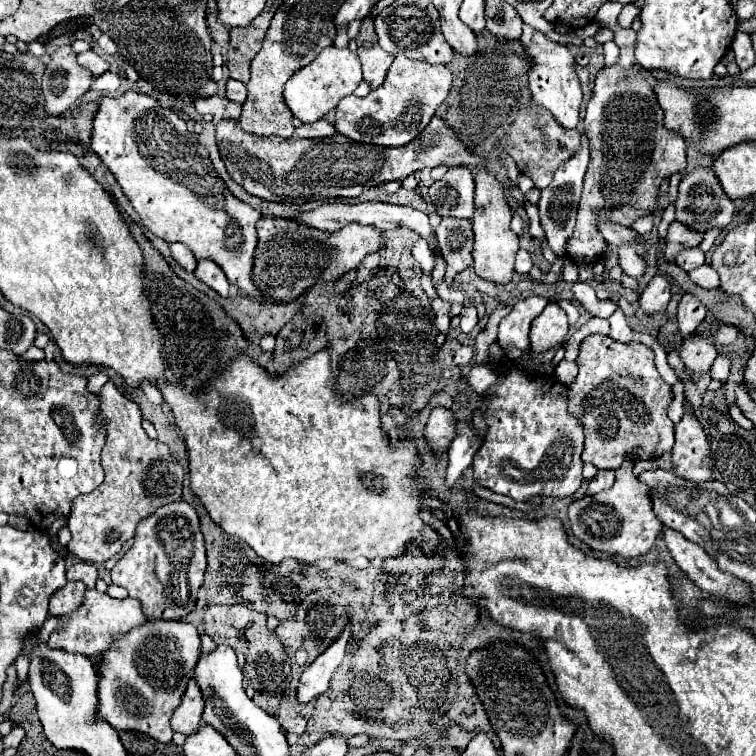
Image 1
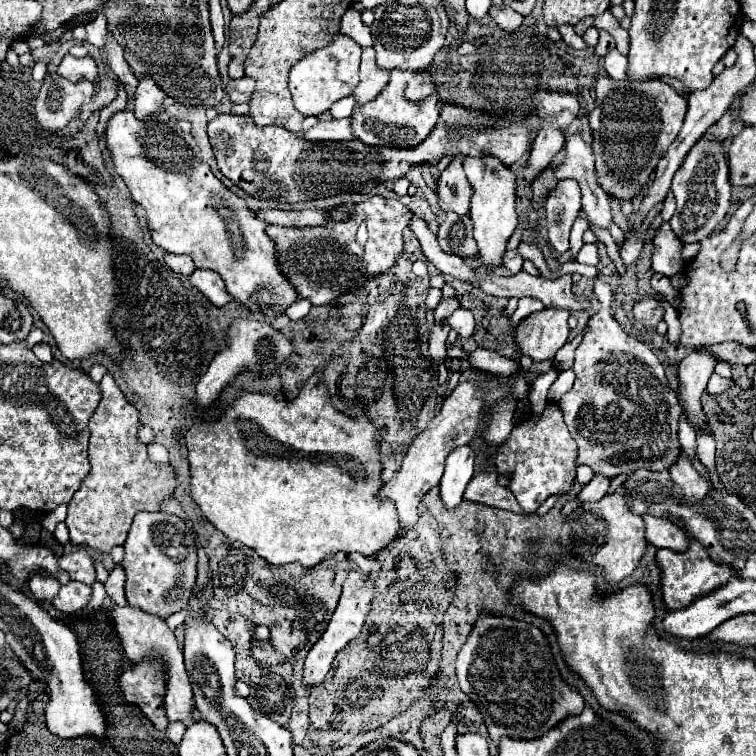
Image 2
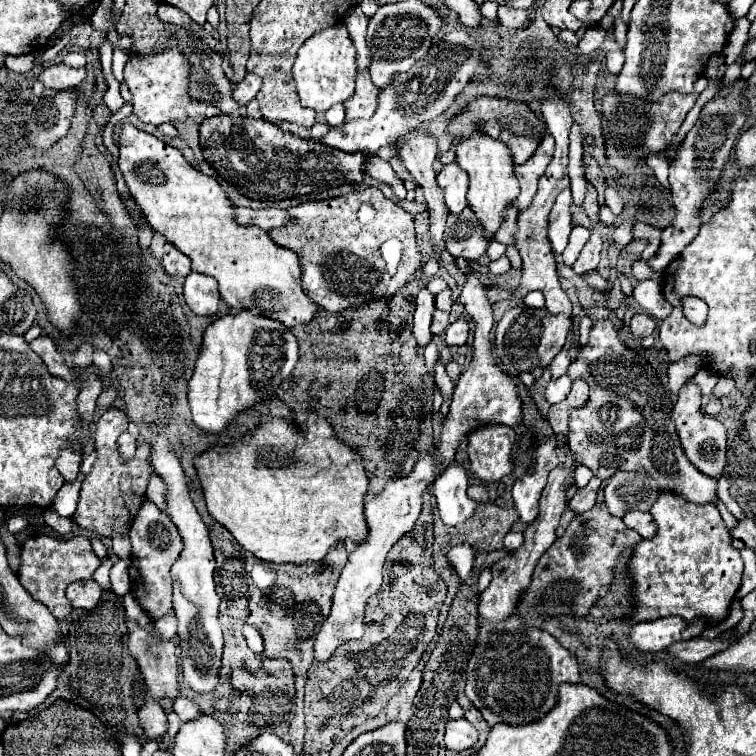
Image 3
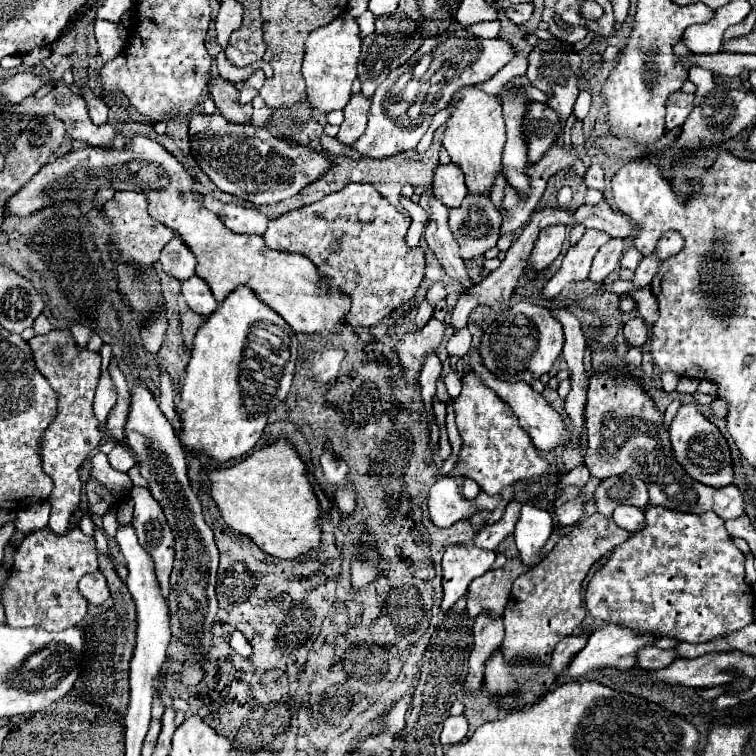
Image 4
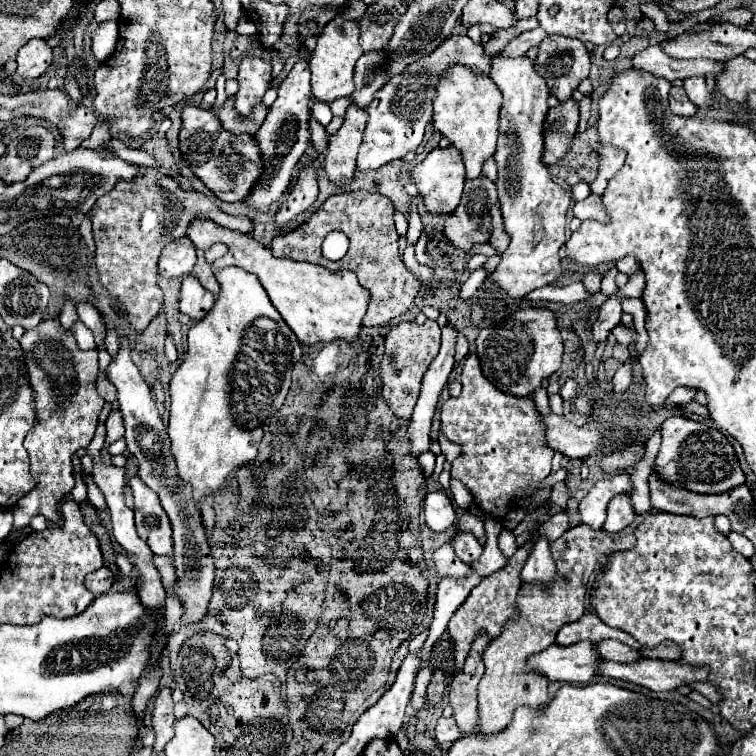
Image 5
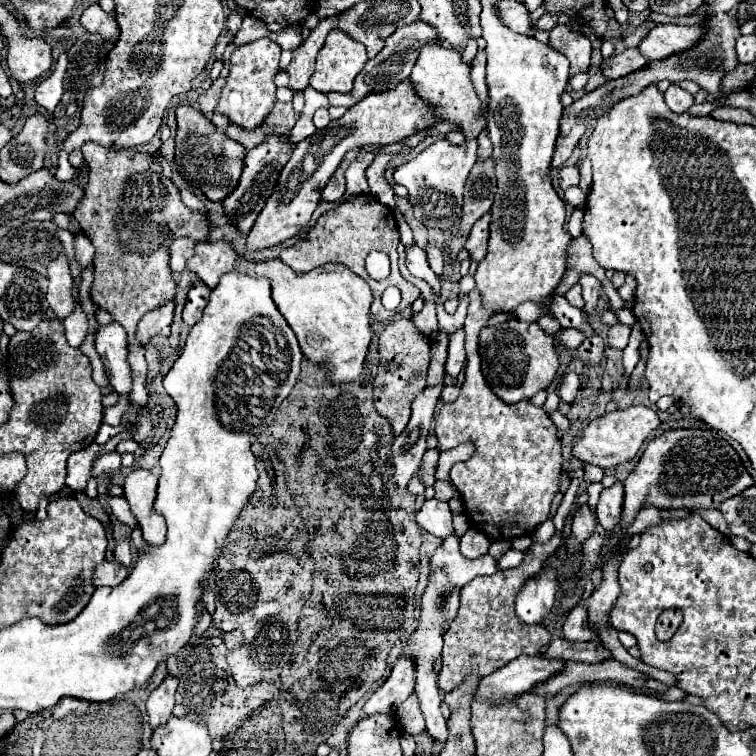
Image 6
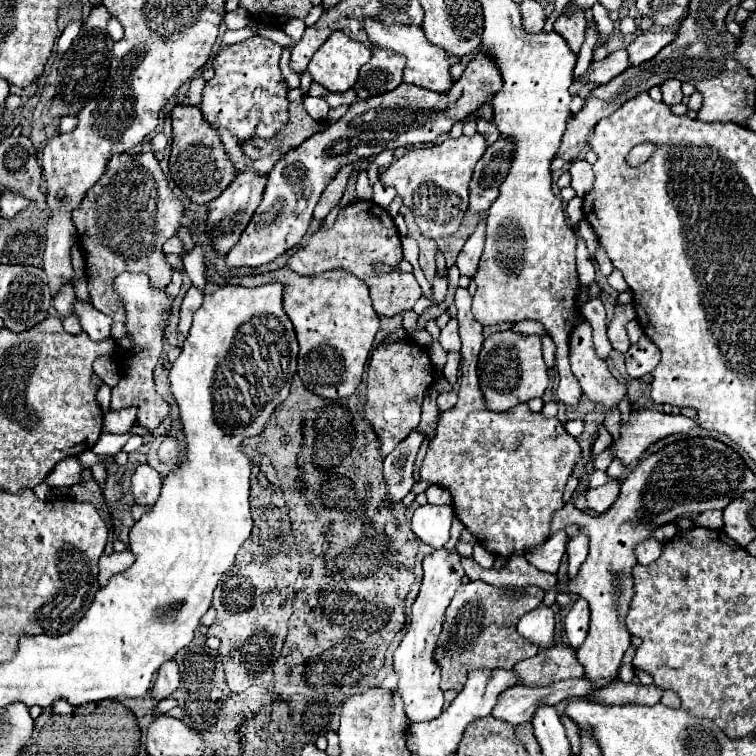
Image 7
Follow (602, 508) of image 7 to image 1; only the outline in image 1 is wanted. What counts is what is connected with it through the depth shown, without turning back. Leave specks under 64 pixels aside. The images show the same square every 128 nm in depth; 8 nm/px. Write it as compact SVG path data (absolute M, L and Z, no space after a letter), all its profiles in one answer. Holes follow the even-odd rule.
M672 528L662 530L662 540L666 542L666 548L670 550L676 564L704 592L714 596L724 596L740 604L746 604L746 600L750 600L748 588L744 588L746 582L736 576L720 572L716 560L710 558L704 548L686 540L680 532Z

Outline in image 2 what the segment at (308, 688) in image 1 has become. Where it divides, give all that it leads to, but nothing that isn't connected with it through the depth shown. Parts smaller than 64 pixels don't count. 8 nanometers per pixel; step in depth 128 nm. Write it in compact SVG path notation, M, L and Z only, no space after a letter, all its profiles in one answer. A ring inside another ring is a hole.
M348 572L348 578L342 586L342 596L340 596L340 602L332 614L332 620L326 628L326 632L322 634L322 638L310 648L308 656L306 656L306 662L304 662L304 684L306 686L314 686L314 684L320 684L326 676L326 672L330 670L330 664L334 660L334 656L338 654L338 650L342 650L350 640L358 638L360 632L362 632L362 626L366 622L366 616L370 612L370 602L372 602L372 596L374 596L374 586L376 586L376 580L380 578L380 574L376 576L364 576L360 572Z

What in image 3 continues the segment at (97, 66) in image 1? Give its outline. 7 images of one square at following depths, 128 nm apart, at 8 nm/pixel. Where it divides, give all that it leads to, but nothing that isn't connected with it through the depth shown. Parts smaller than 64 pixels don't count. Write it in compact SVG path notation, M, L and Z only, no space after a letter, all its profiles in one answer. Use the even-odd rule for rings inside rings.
M58 64L58 66L42 68L42 72L38 76L26 76L26 84L28 84L28 88L32 88L32 84L38 80L46 88L68 90L72 86L78 86L84 78L86 78L86 70L84 68L68 68L64 64Z

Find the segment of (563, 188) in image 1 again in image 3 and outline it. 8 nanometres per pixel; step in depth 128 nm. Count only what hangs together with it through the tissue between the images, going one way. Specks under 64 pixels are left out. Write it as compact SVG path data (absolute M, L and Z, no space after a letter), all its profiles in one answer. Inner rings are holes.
M568 188L568 190L560 192L548 217L548 240L550 240L554 254L562 254L569 241L572 230L570 204L572 204L572 196L570 196L570 188Z

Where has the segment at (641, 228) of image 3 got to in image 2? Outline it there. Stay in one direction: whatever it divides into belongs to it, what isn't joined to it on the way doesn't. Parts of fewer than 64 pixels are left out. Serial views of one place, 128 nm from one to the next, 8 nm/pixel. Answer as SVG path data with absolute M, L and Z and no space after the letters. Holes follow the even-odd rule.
M664 222L654 234L654 266L652 266L652 270L660 272L668 278L678 274L684 266L684 262L680 258L680 250L682 250L680 240L676 240L676 236L672 234L670 224Z

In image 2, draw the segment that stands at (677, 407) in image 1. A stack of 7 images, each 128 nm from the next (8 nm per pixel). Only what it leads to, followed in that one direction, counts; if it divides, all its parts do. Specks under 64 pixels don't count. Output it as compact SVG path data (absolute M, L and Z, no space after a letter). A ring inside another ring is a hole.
M681 416L678 425L678 438L681 446L683 447L686 455L689 457L692 465L698 471L698 473L704 479L708 479L709 471L708 469L699 461L696 455L697 442L696 442L696 432L688 424L686 417Z

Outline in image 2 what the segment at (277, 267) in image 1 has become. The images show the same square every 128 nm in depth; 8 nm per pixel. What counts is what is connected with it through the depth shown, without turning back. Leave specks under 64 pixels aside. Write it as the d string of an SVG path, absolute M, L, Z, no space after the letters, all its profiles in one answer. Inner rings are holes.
M370 196L358 204L346 204L346 208L350 212L348 220L332 220L332 224L314 228L286 228L286 226L266 228L268 236L276 242L282 272L296 286L298 296L310 300L314 306L328 306L338 296L360 288L372 276L388 272L392 266L396 266L396 260L404 252L404 230L408 228L408 220L412 220L412 212L400 200Z

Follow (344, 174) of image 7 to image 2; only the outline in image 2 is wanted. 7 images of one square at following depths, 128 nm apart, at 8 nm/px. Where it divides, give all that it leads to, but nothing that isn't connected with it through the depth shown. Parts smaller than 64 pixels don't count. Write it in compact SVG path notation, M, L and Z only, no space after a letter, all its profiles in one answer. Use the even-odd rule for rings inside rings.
M362 48L360 82L352 92L352 96L356 98L356 108L374 100L384 90L384 84L388 84L388 76L378 70L376 60L374 60L374 50L372 48Z

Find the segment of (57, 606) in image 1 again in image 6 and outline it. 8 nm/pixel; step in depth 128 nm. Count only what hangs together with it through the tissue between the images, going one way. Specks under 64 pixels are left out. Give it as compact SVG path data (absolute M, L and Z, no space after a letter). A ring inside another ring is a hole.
M104 560L94 574L94 586L118 586L128 576L128 568L120 562Z

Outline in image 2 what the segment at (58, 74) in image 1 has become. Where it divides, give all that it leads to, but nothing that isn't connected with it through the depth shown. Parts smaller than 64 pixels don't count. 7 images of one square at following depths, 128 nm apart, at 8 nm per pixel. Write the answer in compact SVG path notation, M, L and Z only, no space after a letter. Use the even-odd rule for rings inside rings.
M52 74L50 80L44 80L40 94L36 96L36 120L44 130L58 132L68 126L76 116L82 104L90 100L94 84L80 80L76 84Z

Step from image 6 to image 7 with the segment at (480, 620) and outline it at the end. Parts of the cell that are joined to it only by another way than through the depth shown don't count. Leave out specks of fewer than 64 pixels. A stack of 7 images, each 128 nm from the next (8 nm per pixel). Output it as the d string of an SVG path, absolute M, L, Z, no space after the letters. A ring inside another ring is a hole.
M466 582L458 588L448 612L444 616L444 632L440 632L440 644L436 646L436 662L440 664L444 690L462 690L466 678L474 670L510 670L516 662L536 656L536 646L524 640L516 632L516 624L524 612L532 612L542 604L544 592L538 586L524 588L524 596L508 600L500 588L486 582Z

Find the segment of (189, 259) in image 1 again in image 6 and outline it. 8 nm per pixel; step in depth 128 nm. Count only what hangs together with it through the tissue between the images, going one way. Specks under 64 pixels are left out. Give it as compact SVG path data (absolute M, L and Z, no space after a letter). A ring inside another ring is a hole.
M176 238L170 244L170 268L172 268L172 272L180 272L186 268L186 260L190 256L194 256L194 248L196 248L196 242L188 240L188 238Z

